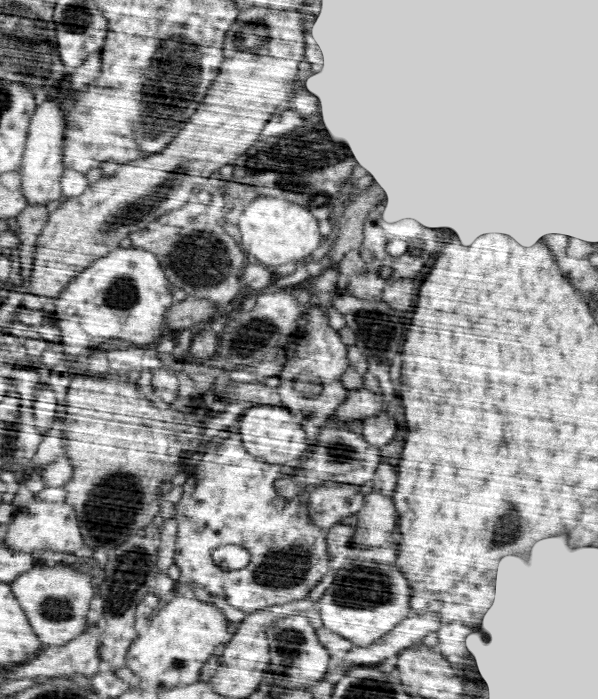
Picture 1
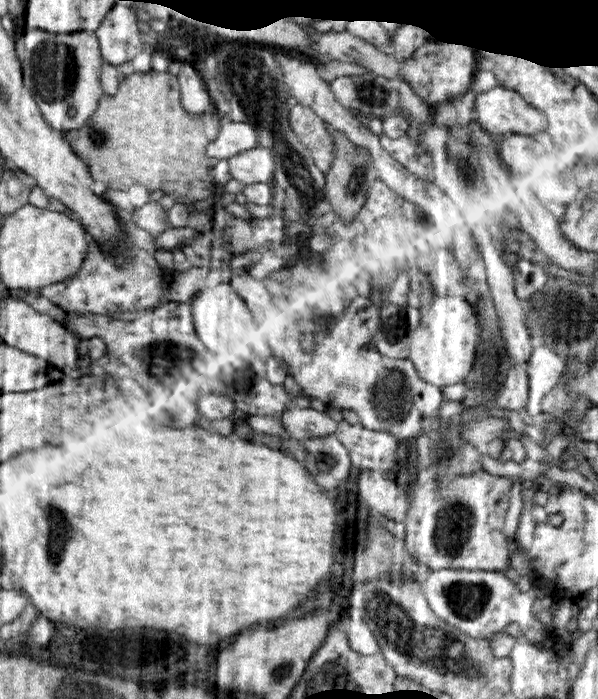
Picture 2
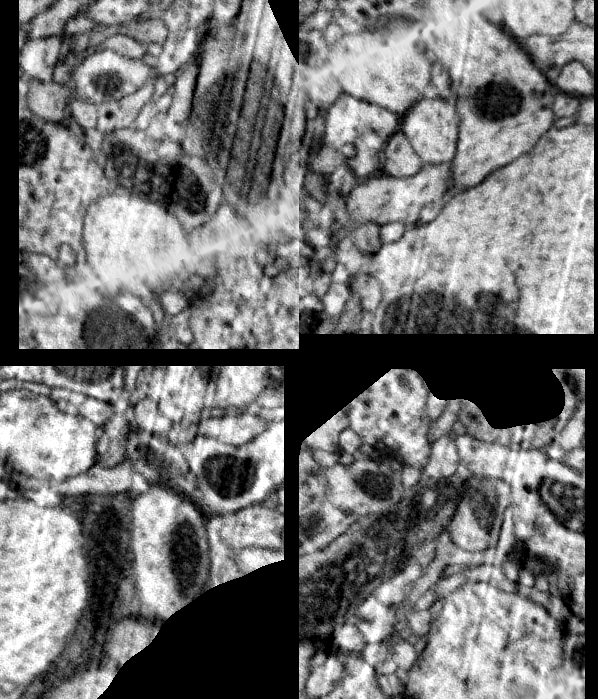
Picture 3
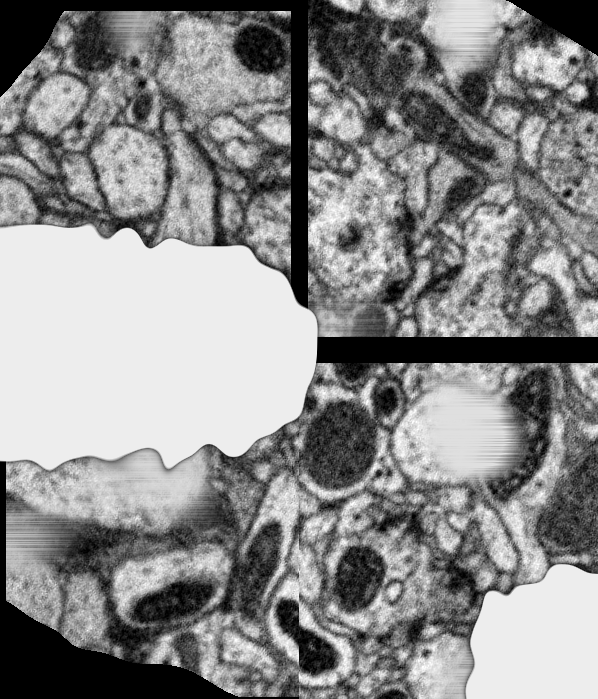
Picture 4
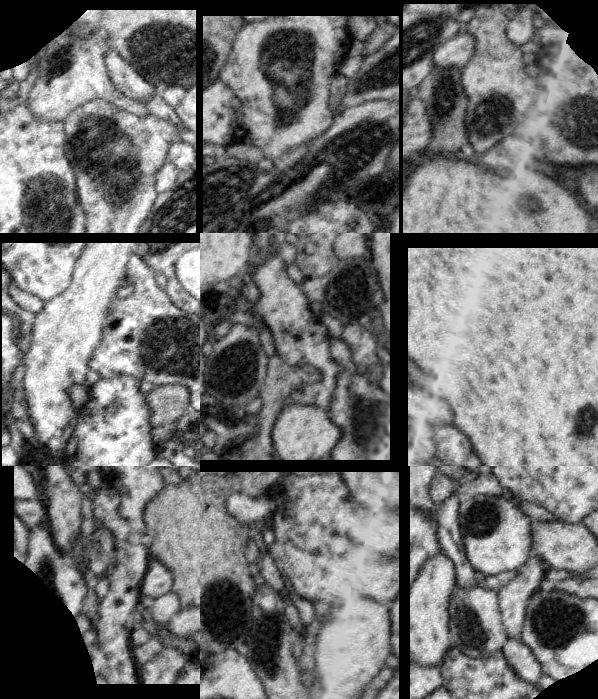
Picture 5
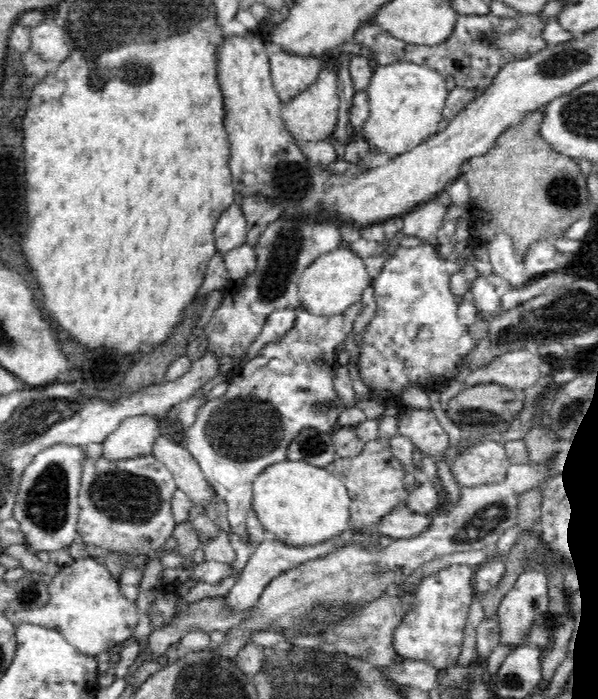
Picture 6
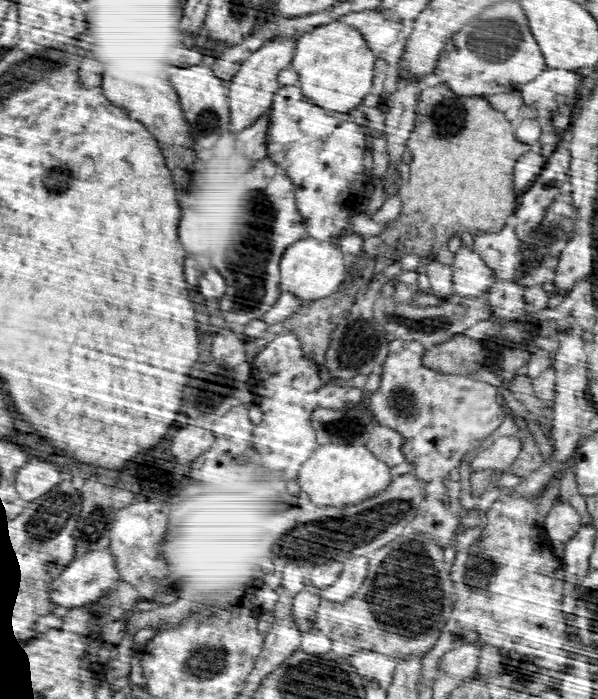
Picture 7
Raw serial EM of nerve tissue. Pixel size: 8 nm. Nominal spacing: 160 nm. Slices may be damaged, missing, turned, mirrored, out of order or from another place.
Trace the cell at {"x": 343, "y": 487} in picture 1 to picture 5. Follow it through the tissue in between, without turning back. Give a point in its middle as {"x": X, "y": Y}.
{"x": 414, "y": 488}

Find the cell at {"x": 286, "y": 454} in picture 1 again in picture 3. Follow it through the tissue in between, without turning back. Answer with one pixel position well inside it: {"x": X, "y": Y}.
{"x": 543, "y": 3}

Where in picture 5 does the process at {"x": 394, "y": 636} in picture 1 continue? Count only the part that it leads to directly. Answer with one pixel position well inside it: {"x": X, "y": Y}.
{"x": 514, "y": 598}

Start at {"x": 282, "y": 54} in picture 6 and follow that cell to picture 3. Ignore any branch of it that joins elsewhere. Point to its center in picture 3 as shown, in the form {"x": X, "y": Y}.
{"x": 401, "y": 160}

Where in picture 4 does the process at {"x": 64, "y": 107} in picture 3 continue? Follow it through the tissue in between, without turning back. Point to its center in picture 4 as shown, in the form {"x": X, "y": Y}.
{"x": 540, "y": 296}

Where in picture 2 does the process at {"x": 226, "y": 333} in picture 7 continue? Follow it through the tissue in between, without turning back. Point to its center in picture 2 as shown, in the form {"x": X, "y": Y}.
{"x": 304, "y": 424}

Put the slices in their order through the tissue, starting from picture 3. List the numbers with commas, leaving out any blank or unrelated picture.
3, 4, 6, 2, 7, 5, 1

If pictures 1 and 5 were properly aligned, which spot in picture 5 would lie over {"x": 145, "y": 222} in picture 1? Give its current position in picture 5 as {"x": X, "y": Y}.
{"x": 100, "y": 338}

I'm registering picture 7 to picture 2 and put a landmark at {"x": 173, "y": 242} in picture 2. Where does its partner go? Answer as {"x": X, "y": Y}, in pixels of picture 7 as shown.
{"x": 372, "y": 203}

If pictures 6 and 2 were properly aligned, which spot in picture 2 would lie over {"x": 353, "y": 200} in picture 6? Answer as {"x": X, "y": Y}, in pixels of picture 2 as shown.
{"x": 142, "y": 303}

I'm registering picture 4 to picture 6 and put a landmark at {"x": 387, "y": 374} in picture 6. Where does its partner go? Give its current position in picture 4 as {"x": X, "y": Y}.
{"x": 369, "y": 268}

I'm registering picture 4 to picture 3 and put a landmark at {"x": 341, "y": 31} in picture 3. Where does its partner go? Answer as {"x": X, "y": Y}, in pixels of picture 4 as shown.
{"x": 170, "y": 143}

